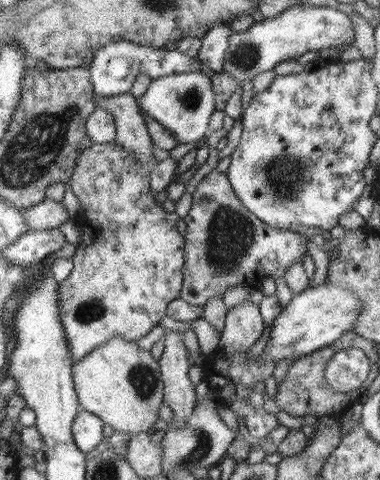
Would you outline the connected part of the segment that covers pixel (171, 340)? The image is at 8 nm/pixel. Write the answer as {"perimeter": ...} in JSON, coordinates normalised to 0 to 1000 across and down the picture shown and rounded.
{"perimeter":[[[437,690],[434,725],[416,750],[434,804],[429,838],[455,856],[458,894],[476,892],[516,852],[516,806],[497,788],[503,750],[479,708],[468,692]]]}

